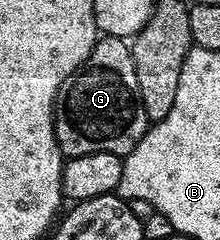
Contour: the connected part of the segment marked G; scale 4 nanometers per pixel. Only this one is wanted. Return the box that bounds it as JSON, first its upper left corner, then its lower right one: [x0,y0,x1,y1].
[53,37,151,159]

